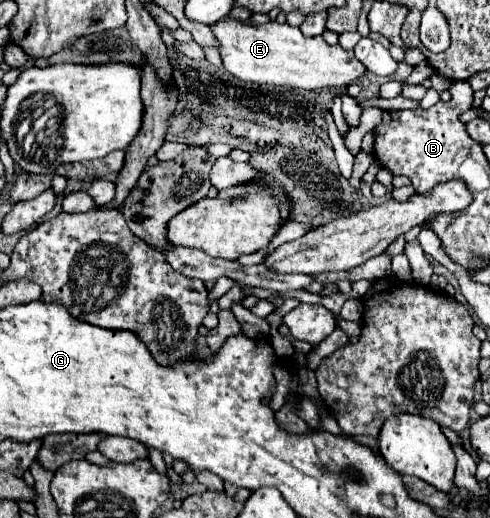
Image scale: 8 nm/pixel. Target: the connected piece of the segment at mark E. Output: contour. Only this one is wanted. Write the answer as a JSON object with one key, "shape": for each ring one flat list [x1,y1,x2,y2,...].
{"shape":[[223,18,217,24,211,26,213,34,221,42,221,58,225,62,225,70,239,80,245,82,257,82,257,84,271,84,271,86,287,86,287,88,301,88,301,90,319,90,319,88,343,88,353,82,357,82,367,68,355,58,353,52,343,50,339,44,329,46,321,36,305,38,299,28,293,28,289,24,279,22,267,22,267,24,251,24,241,20,229,20]]}

